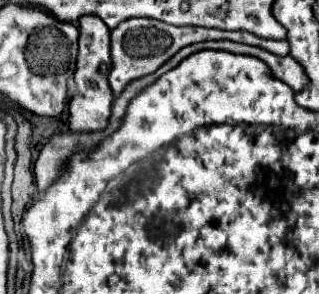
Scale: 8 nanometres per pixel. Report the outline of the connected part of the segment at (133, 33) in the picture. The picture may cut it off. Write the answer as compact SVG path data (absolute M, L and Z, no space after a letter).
M127 19L119 27L111 31L111 73L109 73L109 83L113 89L113 95L119 97L121 91L133 81L143 75L149 75L157 71L167 59L171 59L179 49L199 43L199 41L209 41L209 39L229 39L237 43L247 43L247 45L257 45L263 47L275 55L289 55L289 43L287 41L273 41L273 39L263 39L257 35L251 35L247 31L223 31L223 29L205 29L205 27L177 27L177 25L167 25L163 21L155 19Z

